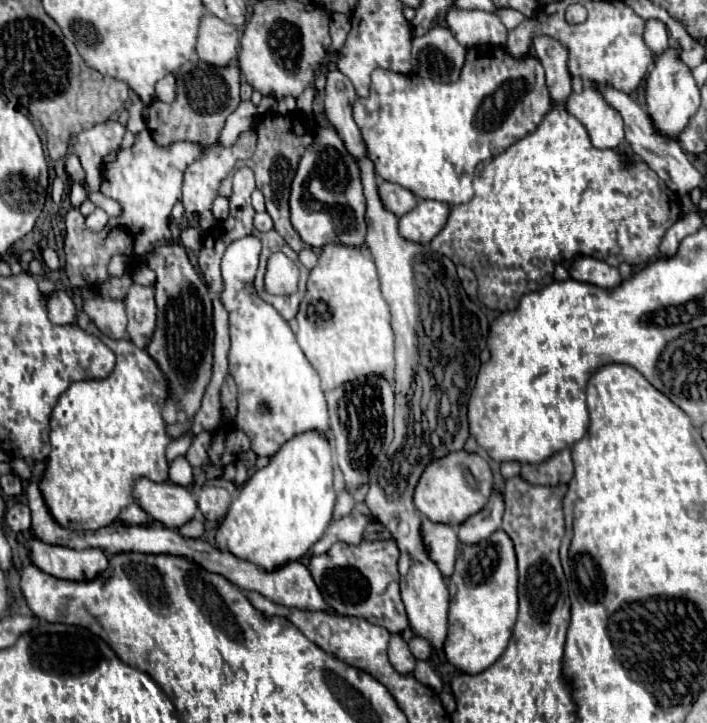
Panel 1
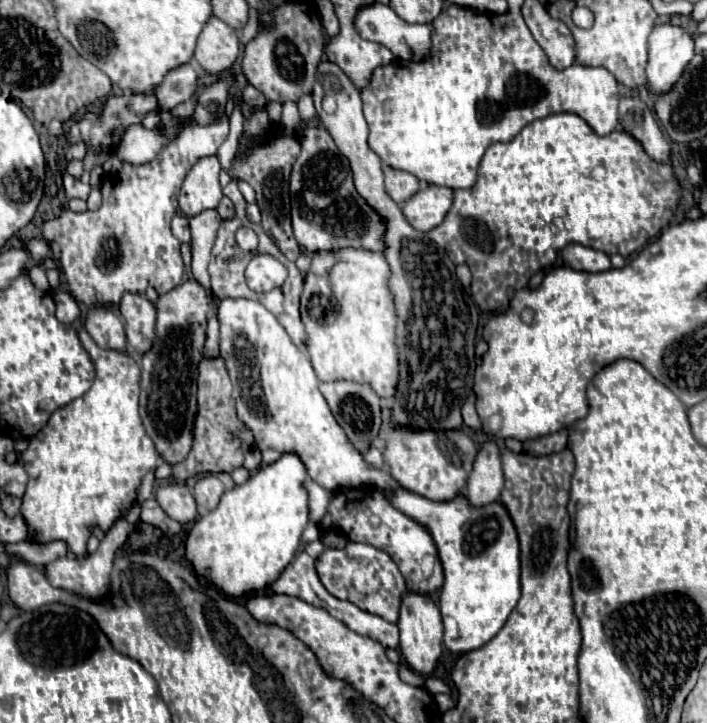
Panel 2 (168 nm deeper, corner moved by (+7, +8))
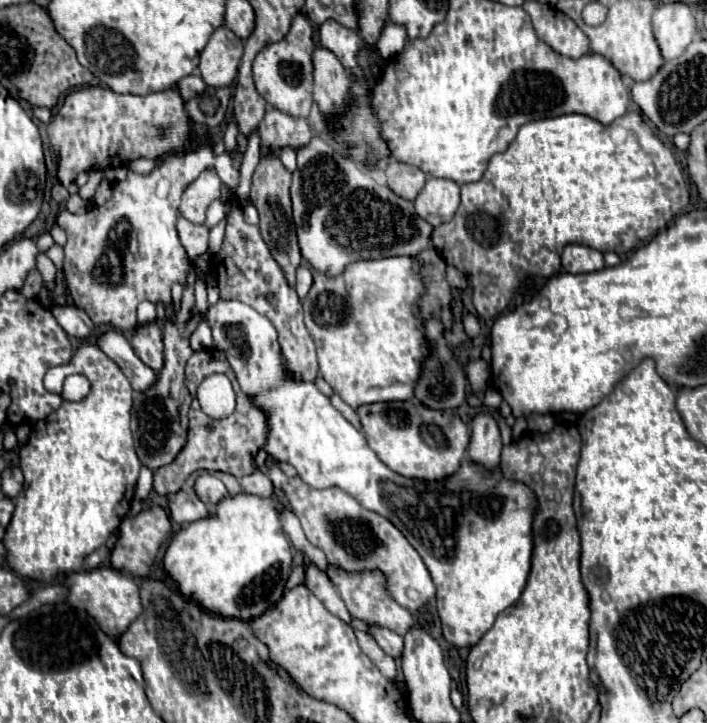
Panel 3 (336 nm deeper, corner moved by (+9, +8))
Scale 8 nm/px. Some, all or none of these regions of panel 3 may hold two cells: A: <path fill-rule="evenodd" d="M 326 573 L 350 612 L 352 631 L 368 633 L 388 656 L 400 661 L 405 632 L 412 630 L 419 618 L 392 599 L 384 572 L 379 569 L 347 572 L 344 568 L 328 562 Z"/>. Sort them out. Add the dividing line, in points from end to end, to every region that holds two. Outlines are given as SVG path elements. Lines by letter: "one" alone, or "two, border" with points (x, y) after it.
A: two, border (351, 617), (359, 617), (367, 622), (389, 627), (402, 637)

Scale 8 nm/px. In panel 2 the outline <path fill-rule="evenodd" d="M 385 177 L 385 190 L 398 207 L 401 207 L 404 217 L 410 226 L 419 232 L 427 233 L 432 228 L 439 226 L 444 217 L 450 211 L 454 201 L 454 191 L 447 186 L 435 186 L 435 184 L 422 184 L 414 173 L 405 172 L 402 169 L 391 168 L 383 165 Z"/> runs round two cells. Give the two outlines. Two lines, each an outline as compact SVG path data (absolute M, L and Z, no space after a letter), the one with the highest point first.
M383 165L383 173L386 193L390 195L395 204L398 204L398 207L406 203L422 187L421 180L418 180L414 173L391 168L388 165Z
M422 184L421 189L401 206L408 224L424 233L439 226L450 211L454 201L454 191L447 186Z

